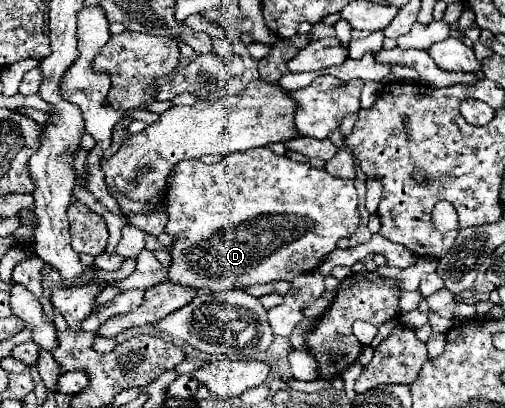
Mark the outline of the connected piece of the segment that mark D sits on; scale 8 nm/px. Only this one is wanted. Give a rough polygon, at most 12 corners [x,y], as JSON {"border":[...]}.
{"border":[[270,148],[174,166],[170,282],[314,270],[354,180]]}

